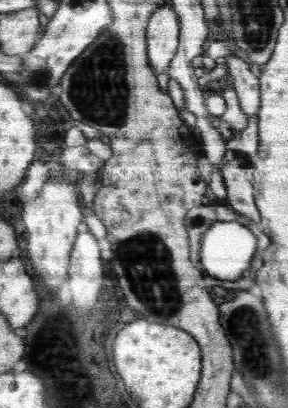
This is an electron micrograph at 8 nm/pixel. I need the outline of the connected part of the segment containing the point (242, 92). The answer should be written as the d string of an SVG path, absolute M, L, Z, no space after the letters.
M234 54L226 57L228 75L232 76L234 92L240 100L242 111L249 117L257 115L261 104L259 80L243 59Z

